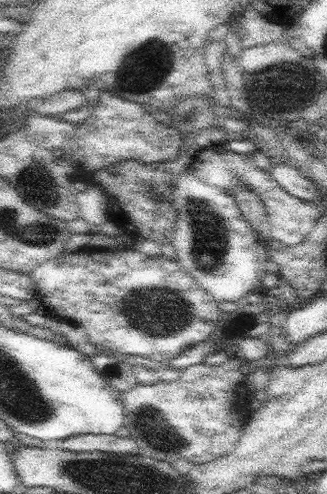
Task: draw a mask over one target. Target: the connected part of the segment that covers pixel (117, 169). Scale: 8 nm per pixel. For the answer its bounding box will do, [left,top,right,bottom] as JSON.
[92,139,203,246]

